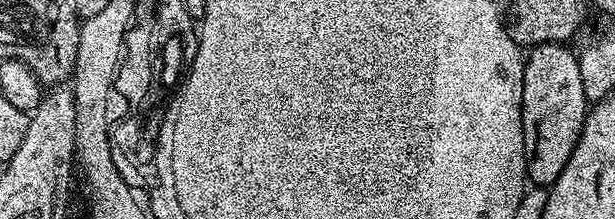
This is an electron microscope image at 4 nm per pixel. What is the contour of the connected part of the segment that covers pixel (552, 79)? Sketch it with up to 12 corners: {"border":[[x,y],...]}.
{"border":[[539,43],[524,61],[527,178],[566,169],[590,110],[580,60]]}

